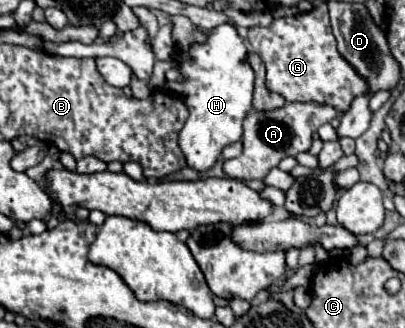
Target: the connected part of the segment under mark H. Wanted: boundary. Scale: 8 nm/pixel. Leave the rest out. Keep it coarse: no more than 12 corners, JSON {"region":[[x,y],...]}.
{"region":[[233,23],[179,59],[187,165],[207,171],[241,139],[253,69]]}

